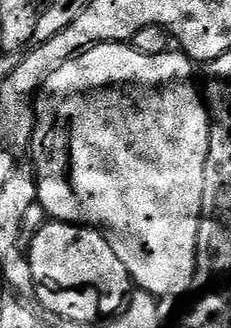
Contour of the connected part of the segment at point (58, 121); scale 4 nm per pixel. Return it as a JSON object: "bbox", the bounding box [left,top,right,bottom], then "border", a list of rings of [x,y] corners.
{"bbox":[30,43,212,297],"border":[[[100,43],[97,47],[81,51],[75,59],[68,59],[62,69],[54,69],[35,100],[36,128],[32,134],[30,162],[36,168],[36,197],[39,206],[44,206],[48,214],[45,216],[61,223],[78,223],[103,231],[110,241],[110,249],[118,253],[118,261],[126,265],[133,284],[139,290],[148,291],[157,297],[174,297],[185,292],[191,286],[196,272],[196,242],[202,213],[202,193],[206,185],[206,157],[212,124],[201,88],[192,87],[192,70],[192,60],[176,49],[169,49],[165,55],[147,55],[138,53],[128,43]]]}

